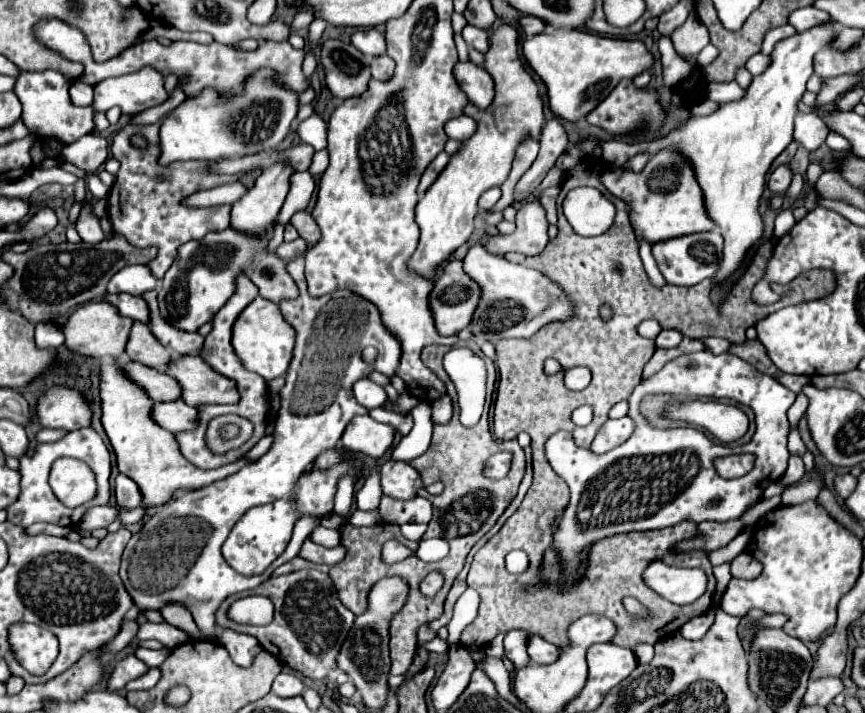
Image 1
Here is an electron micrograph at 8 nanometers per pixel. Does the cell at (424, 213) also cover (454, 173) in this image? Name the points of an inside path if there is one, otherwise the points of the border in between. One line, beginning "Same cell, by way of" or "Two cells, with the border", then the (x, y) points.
Same cell, by way of (443, 194)

